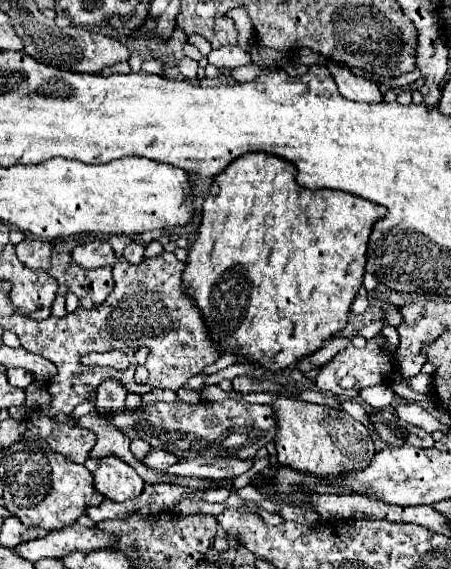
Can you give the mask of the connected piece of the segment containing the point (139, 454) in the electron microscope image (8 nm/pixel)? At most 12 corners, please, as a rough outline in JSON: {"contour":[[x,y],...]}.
{"contour":[[141,439],[131,441],[131,453],[143,461],[151,445]]}

